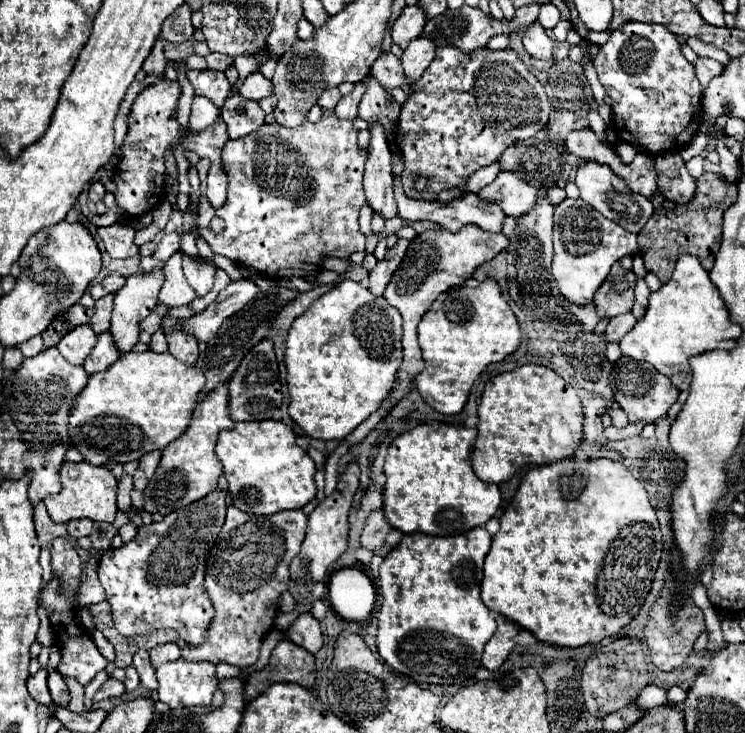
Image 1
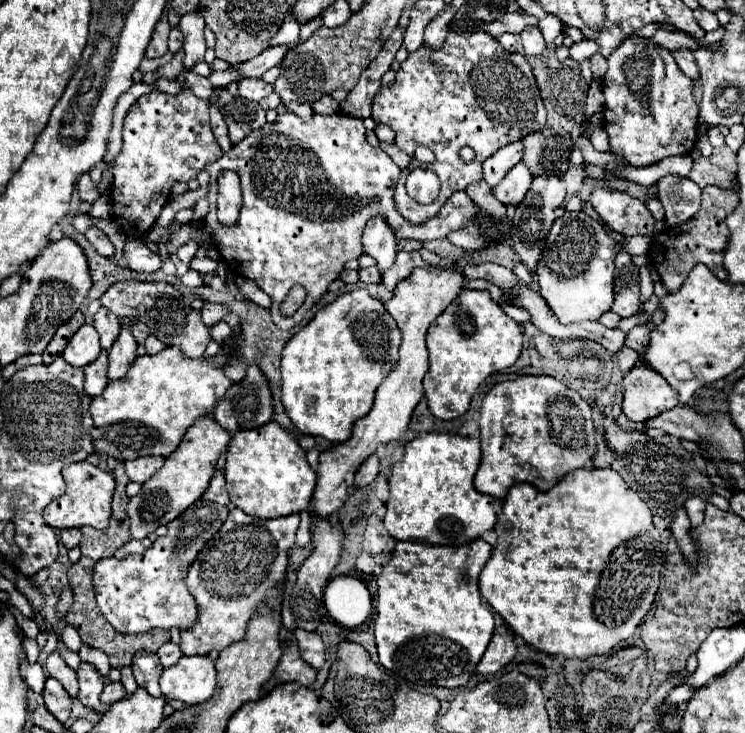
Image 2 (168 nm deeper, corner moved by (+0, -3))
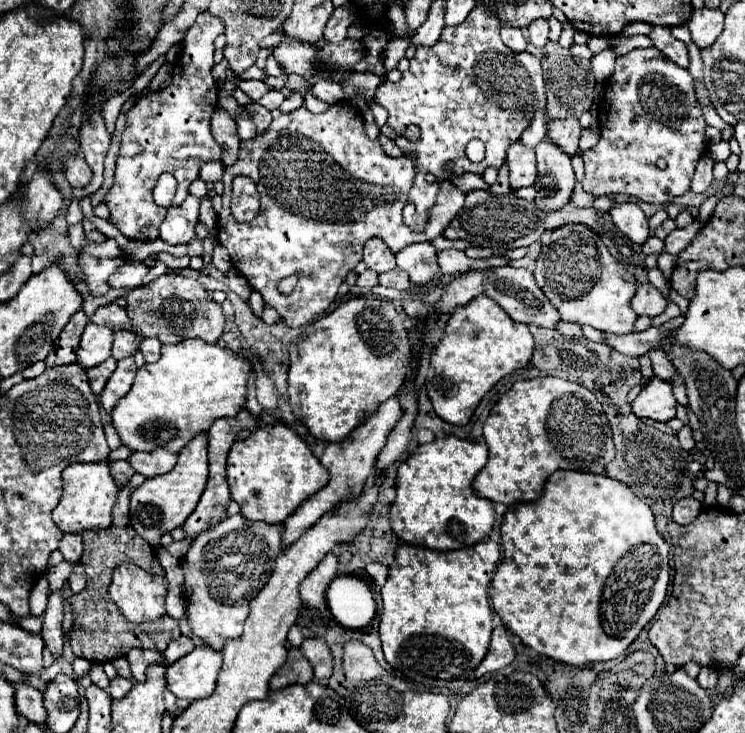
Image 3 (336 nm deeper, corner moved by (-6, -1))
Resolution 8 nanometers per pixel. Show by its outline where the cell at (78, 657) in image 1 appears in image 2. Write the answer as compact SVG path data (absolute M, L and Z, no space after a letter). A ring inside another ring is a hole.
M82 663L78 669L78 681L80 681L78 699L82 701L82 705L102 715L106 711L106 705L100 701L100 693L104 689L104 679L98 675L98 671L92 665Z

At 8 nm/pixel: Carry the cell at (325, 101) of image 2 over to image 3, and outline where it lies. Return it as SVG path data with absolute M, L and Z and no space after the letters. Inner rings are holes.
M306 91L306 95L304 95L304 105L306 105L306 109L312 111L312 113L324 113L324 111L330 107L326 101L314 97L310 91Z

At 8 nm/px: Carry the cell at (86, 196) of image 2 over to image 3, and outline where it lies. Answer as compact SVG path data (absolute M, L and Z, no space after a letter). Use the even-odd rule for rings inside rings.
M68 157L66 159L66 177L68 177L72 187L84 189L92 181L92 175L94 173L84 159L80 159L80 157Z

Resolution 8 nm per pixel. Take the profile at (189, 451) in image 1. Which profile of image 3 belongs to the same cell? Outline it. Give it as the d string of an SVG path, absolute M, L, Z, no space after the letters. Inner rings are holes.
M198 433L184 449L178 453L178 463L166 475L146 479L130 497L130 521L136 533L148 541L152 547L158 547L160 537L176 527L180 527L188 515L196 509L200 495L208 481L208 435Z

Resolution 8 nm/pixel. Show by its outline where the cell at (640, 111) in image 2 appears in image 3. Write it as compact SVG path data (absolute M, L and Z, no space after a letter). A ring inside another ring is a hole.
M632 49L630 53L618 57L616 69L604 85L604 101L604 111L598 111L602 137L592 149L582 153L586 167L586 175L582 181L584 191L592 193L594 197L624 193L656 205L668 203L672 197L686 193L690 189L696 161L706 149L706 121L702 117L702 109L694 91L694 81L688 69L682 69L674 61L668 61L668 57L664 57L664 53L660 53L658 49ZM658 159L666 161L666 169L658 169Z

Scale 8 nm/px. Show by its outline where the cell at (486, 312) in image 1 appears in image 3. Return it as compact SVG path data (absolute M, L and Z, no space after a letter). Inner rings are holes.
M488 295L474 297L454 309L446 333L430 357L426 391L436 415L452 425L466 425L480 399L508 373L524 367L534 351L534 339L526 323L516 323ZM436 377L440 385L436 385ZM448 385L450 387L448 387Z

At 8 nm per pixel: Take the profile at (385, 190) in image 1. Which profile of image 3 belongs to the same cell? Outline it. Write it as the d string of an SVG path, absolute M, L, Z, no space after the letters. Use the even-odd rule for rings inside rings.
M370 237L364 245L364 263L368 269L376 273L384 273L396 267L394 253L388 249L388 245L380 237Z

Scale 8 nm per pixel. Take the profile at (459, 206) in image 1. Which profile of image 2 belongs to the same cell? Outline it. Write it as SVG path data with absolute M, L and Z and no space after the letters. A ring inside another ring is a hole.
M342 111L334 115L312 115L310 121L300 119L294 113L282 113L276 117L274 123L266 123L262 129L252 131L246 139L236 143L228 153L222 155L216 163L208 165L206 171L210 173L210 213L204 219L206 231L212 235L212 241L222 255L222 261L234 275L252 279L264 293L270 295L272 307L270 315L278 329L294 329L306 315L306 311L316 305L322 295L328 291L328 285L336 281L342 273L342 267L350 259L358 259L362 255L362 231L366 227L366 221L374 215L382 215L386 223L390 223L390 229L394 231L396 241L402 239L416 239L416 241L430 241L430 239L442 239L450 231L462 229L466 221L470 221L478 207L468 199L464 191L454 193L446 201L446 209L438 213L438 223L424 223L424 225L410 225L402 219L402 215L394 209L394 187L400 179L398 165L378 147L372 147L364 137L364 123L362 119L342 115ZM232 169L240 175L242 181L242 195L244 205L240 211L240 219L232 227L222 227L216 219L216 177L220 171ZM292 285L302 285L306 289L304 305L298 309L294 317L282 317L280 315L280 303L288 295Z

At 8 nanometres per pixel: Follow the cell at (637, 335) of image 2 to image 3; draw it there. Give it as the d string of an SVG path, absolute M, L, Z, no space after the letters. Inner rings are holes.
M650 349L648 351L648 357L652 361L652 371L654 375L658 375L660 379L666 379L670 381L674 377L674 365L668 361L668 357L664 355L664 351L660 349Z

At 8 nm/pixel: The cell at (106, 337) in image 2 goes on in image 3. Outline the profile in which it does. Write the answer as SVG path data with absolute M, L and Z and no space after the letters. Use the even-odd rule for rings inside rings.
M116 329L114 331L114 345L112 345L112 357L118 361L122 357L128 357L128 355L134 355L134 351L138 349L140 341L134 337L132 331L122 331L122 329Z

